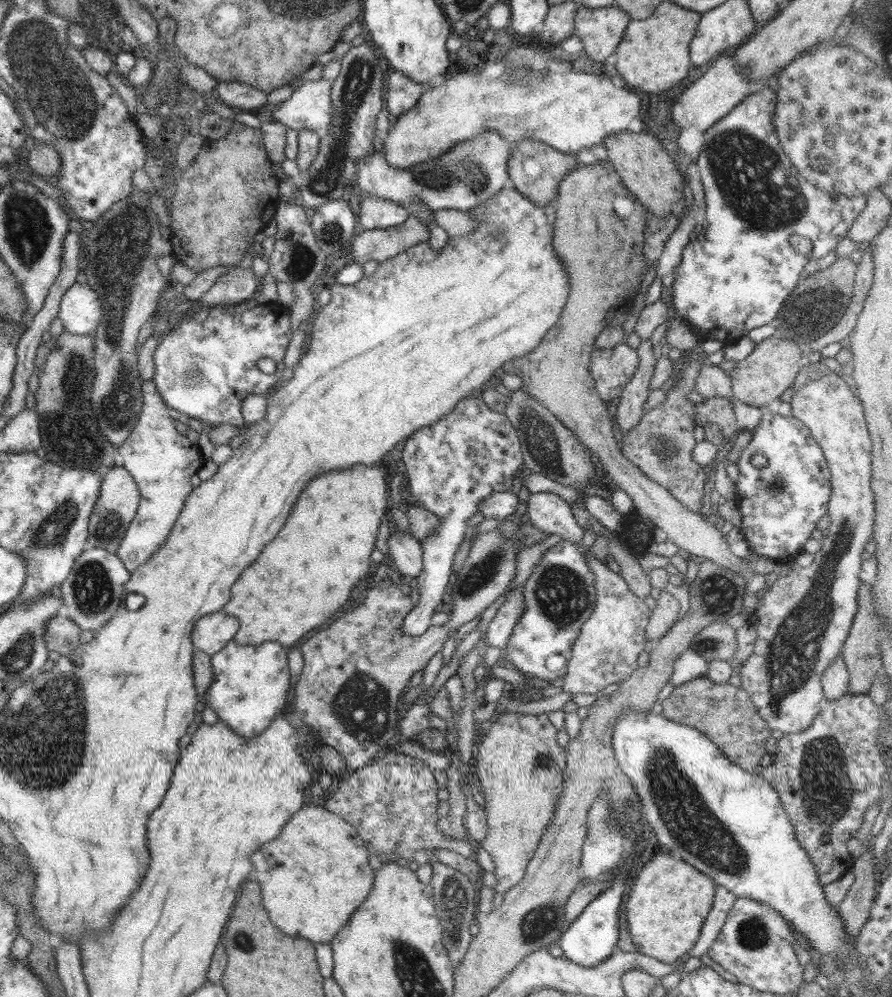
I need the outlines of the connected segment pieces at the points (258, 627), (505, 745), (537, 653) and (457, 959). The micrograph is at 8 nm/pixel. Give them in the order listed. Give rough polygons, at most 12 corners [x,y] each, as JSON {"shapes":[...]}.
{"shapes":[[[384,474],[308,482],[232,585],[233,640],[294,646],[370,568]],[[502,713],[469,772],[486,796],[497,899],[518,886],[563,789],[547,717]],[[563,541],[523,584],[503,649],[520,673],[563,677],[595,609],[595,574]],[[431,858],[430,887],[453,974],[476,924],[478,892]]]}

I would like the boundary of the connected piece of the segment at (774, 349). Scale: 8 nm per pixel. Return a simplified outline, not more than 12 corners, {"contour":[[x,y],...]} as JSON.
{"contour":[[768,337],[729,373],[732,394],[774,407],[803,346]]}

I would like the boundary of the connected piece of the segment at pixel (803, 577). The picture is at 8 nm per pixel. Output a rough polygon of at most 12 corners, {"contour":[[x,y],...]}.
{"contour":[[841,375],[790,398],[829,466],[814,562],[749,618],[741,687],[769,728],[824,709],[873,538],[872,442]]}

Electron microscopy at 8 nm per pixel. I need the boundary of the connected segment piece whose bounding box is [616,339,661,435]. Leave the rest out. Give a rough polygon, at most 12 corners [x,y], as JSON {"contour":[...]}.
{"contour":[[643,339],[639,367],[623,388],[616,422],[623,435],[644,414],[660,349]]}

